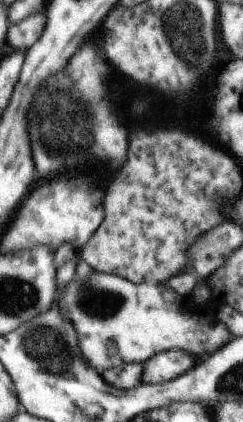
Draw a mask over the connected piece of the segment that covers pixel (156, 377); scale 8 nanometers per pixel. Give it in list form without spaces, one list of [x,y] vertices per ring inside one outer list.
[[[166,351],[154,355],[144,363],[144,382],[146,384],[162,384],[164,381],[176,379],[178,375],[192,369],[194,359],[184,351]]]

